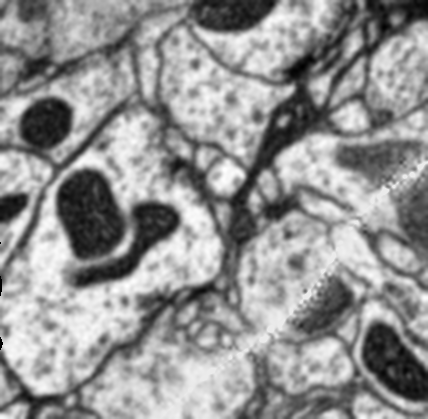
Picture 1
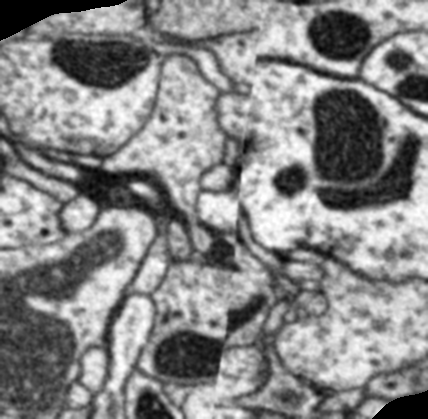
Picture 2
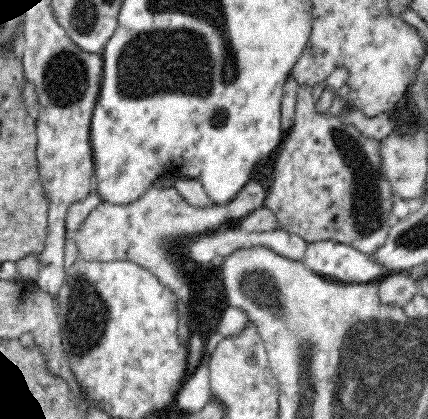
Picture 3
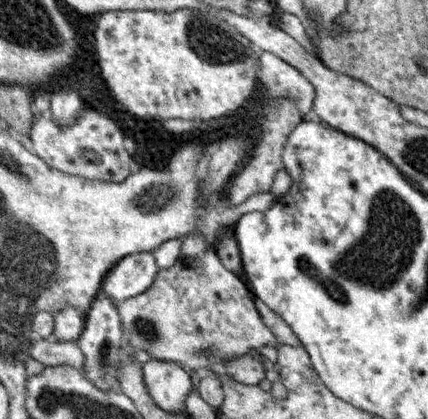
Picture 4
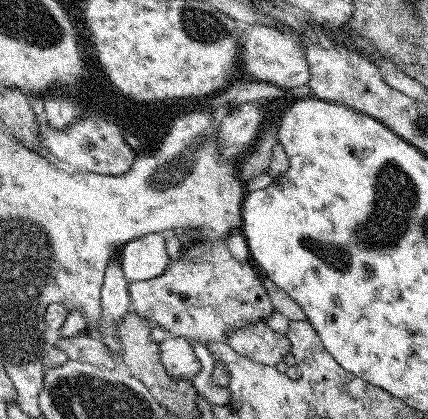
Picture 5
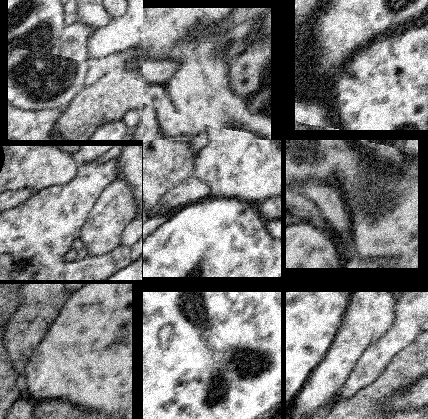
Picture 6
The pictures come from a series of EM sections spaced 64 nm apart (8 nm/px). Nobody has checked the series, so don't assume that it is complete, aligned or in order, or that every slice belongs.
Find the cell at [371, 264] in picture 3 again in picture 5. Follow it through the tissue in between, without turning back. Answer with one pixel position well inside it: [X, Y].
[143, 259]

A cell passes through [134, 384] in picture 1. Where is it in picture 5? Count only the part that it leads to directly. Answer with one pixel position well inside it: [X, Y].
[274, 411]

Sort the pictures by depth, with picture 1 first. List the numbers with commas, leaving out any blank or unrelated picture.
1, 2, 3, 4, 5, 6

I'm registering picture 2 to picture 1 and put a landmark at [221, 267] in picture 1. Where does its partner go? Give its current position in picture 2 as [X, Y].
[264, 250]

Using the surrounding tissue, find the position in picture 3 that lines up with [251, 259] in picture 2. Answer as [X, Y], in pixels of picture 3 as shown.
[296, 147]

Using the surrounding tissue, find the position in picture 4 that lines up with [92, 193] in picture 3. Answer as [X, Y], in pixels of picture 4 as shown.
[316, 116]

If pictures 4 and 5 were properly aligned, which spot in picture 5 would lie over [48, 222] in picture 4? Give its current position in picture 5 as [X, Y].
[49, 211]

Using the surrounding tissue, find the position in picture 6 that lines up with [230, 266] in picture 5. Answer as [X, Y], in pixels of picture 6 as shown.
[179, 180]

